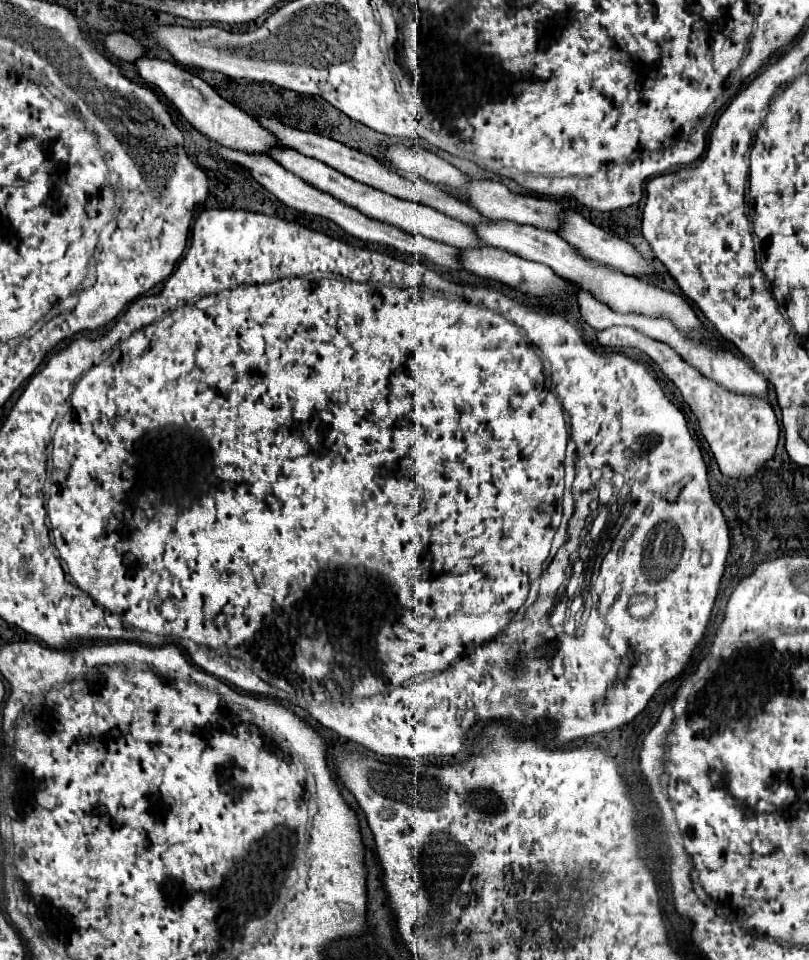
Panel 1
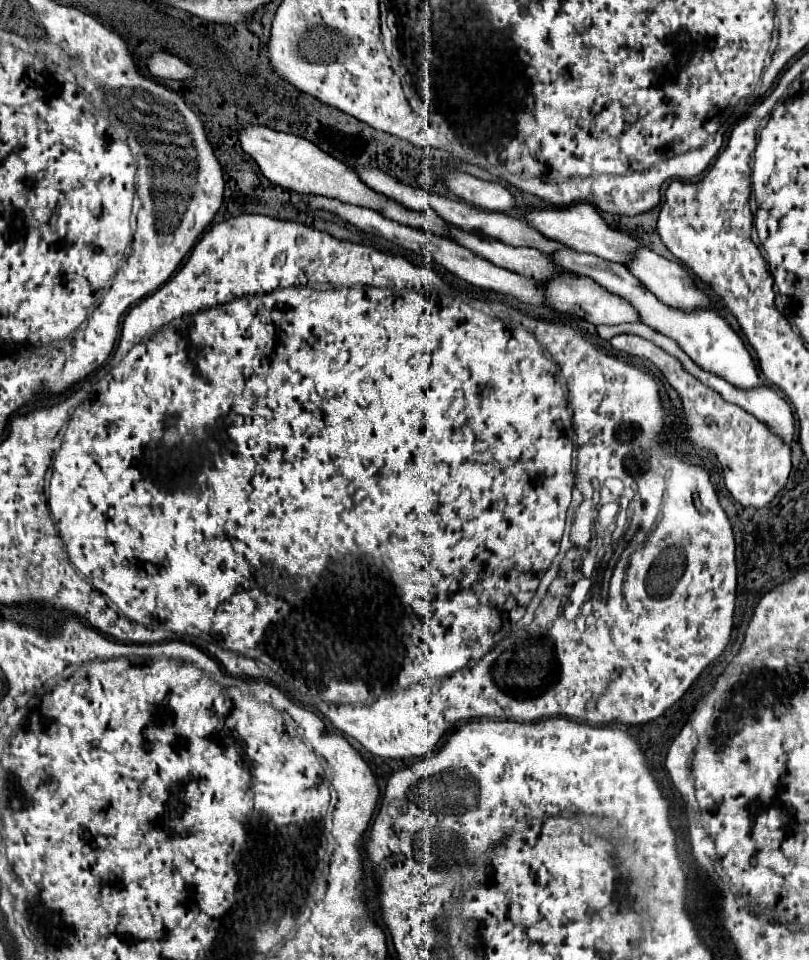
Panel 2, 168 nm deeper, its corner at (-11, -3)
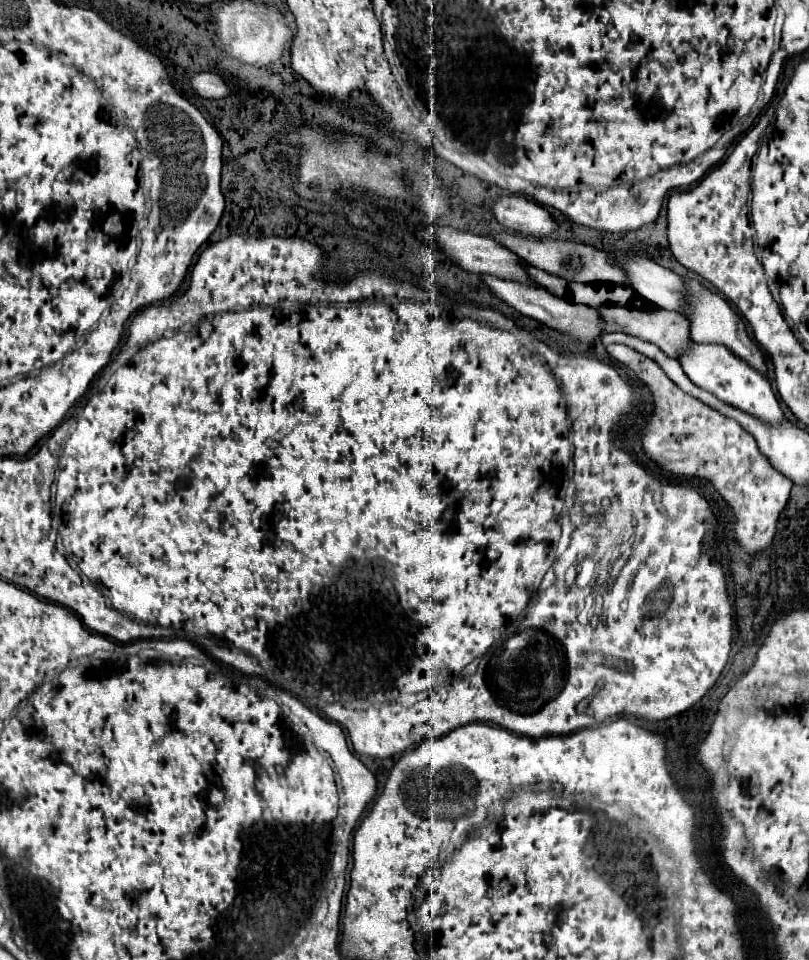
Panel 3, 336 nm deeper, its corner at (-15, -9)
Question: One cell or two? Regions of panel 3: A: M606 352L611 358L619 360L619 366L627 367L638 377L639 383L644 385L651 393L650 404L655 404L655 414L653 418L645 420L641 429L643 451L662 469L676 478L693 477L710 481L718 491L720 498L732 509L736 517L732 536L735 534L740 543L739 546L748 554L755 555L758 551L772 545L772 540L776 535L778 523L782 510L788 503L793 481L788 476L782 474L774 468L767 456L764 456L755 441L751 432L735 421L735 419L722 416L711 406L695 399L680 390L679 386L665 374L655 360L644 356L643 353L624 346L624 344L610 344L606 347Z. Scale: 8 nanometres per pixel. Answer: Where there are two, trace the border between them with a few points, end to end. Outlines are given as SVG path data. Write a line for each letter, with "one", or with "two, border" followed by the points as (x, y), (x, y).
A: one

